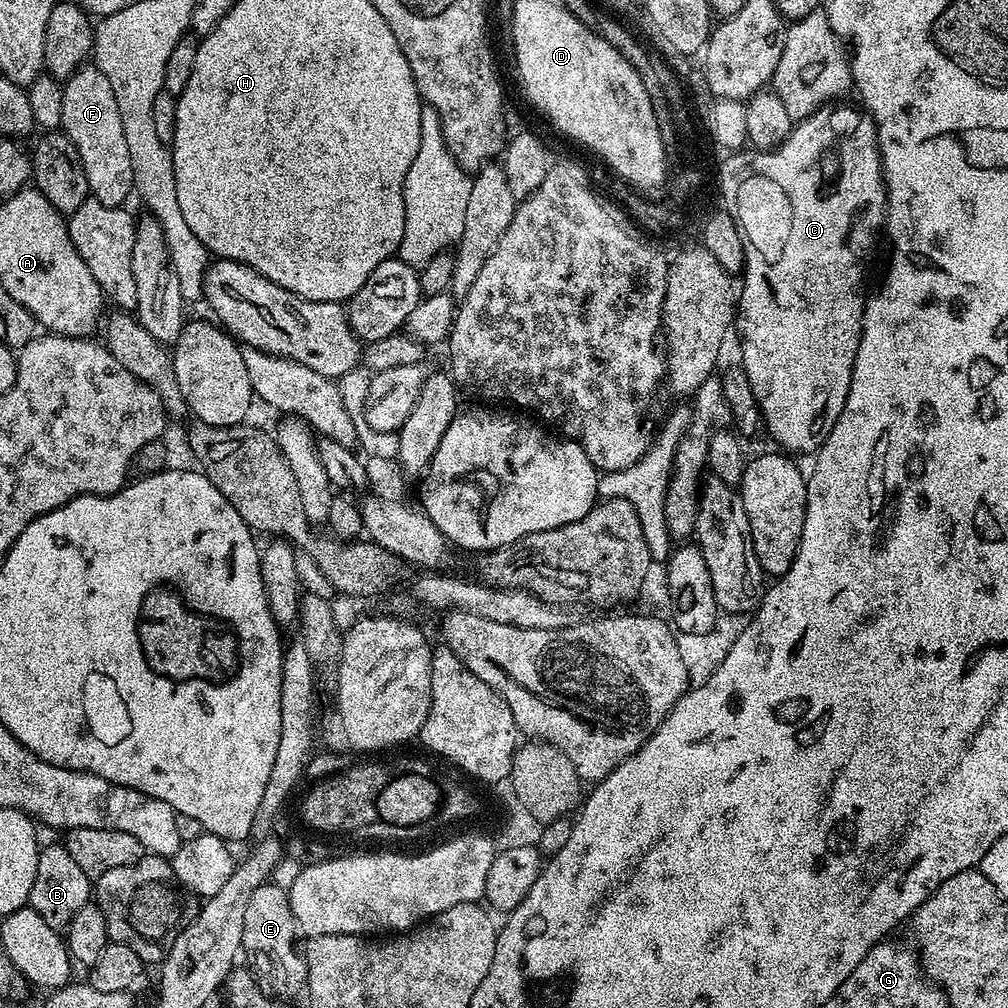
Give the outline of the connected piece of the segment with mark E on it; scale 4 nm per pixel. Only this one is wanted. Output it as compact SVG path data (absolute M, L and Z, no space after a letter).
M267 882L264 883L260 886L258 886L258 888L256 890L254 890L254 892L252 893L251 897L250 897L250 902L247 903L247 909L246 909L246 918L243 919L243 933L242 933L242 944L243 944L243 955L246 956L248 955L248 964L247 967L249 969L251 969L251 971L254 973L257 981L259 981L259 983L261 985L263 985L263 987L265 989L267 989L267 991L269 993L271 993L271 995L273 997L276 998L285 998L284 996L296 996L301 993L303 993L305 991L305 989L307 989L308 986L308 967L305 966L304 964L304 958L303 955L301 955L301 953L298 951L298 944L297 944L297 948L296 948L296 936L298 937L298 929L296 927L296 919L294 918L294 914L292 913L292 911L290 910L290 902L288 901L288 893L287 891L284 891L283 889L279 888L278 885L274 884L273 882Z

